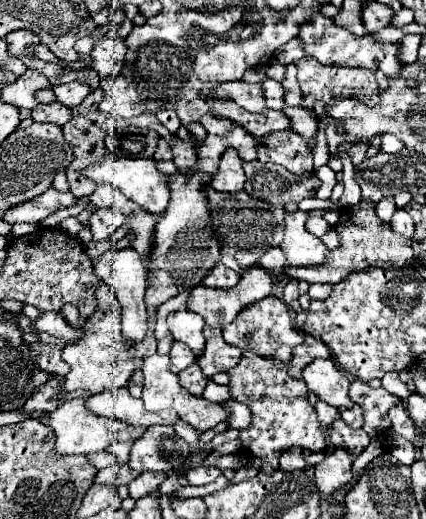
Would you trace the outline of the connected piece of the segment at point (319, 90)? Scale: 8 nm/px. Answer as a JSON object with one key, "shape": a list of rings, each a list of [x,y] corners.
{"shape":[[[302,57],[298,63],[298,83],[300,83],[300,91],[302,91],[302,109],[310,111],[316,115],[316,119],[320,121],[324,115],[328,115],[326,111],[326,103],[330,103],[330,99],[346,99],[346,97],[358,97],[364,99],[368,107],[378,105],[378,81],[374,77],[372,71],[368,69],[350,69],[350,67],[336,67],[336,65],[320,65],[310,57]]]}

